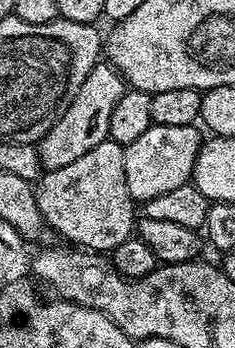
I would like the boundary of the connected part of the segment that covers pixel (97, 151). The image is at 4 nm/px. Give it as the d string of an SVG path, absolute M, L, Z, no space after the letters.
M110 138L106 139L98 146L94 146L94 150L82 154L82 158L70 162L70 166L62 166L62 170L47 170L39 180L35 181L38 210L53 233L64 239L61 241L80 250L111 254L133 235L138 224L138 204L132 199L130 186L126 186L124 150L125 145L114 142Z

